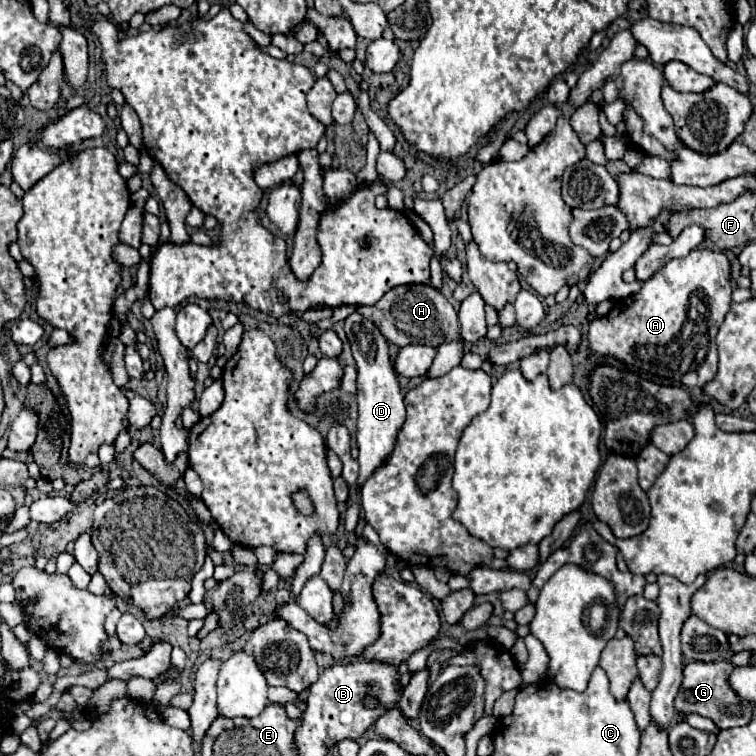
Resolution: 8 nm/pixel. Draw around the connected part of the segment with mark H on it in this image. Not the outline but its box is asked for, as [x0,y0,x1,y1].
[357,285,461,347]

